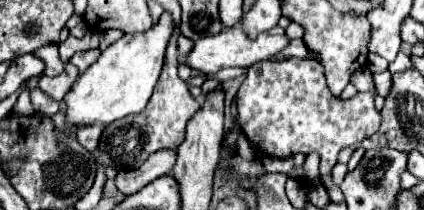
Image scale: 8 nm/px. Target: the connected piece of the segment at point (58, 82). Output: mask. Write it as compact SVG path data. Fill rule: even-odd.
M66 64L64 66L64 72L54 76L54 78L48 78L48 76L42 76L40 78L40 90L46 92L48 96L52 96L54 100L62 100L64 98L64 92L68 90L68 84L72 84L72 80L78 76L78 68L74 64Z

